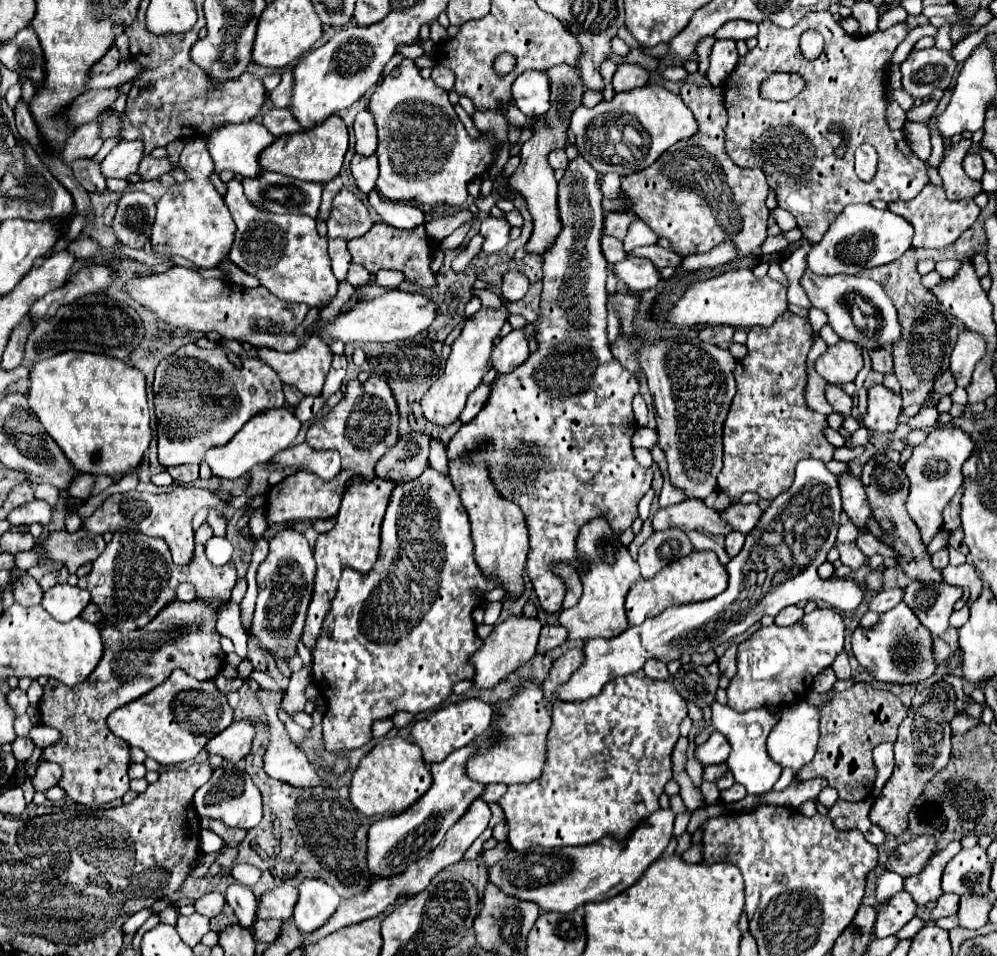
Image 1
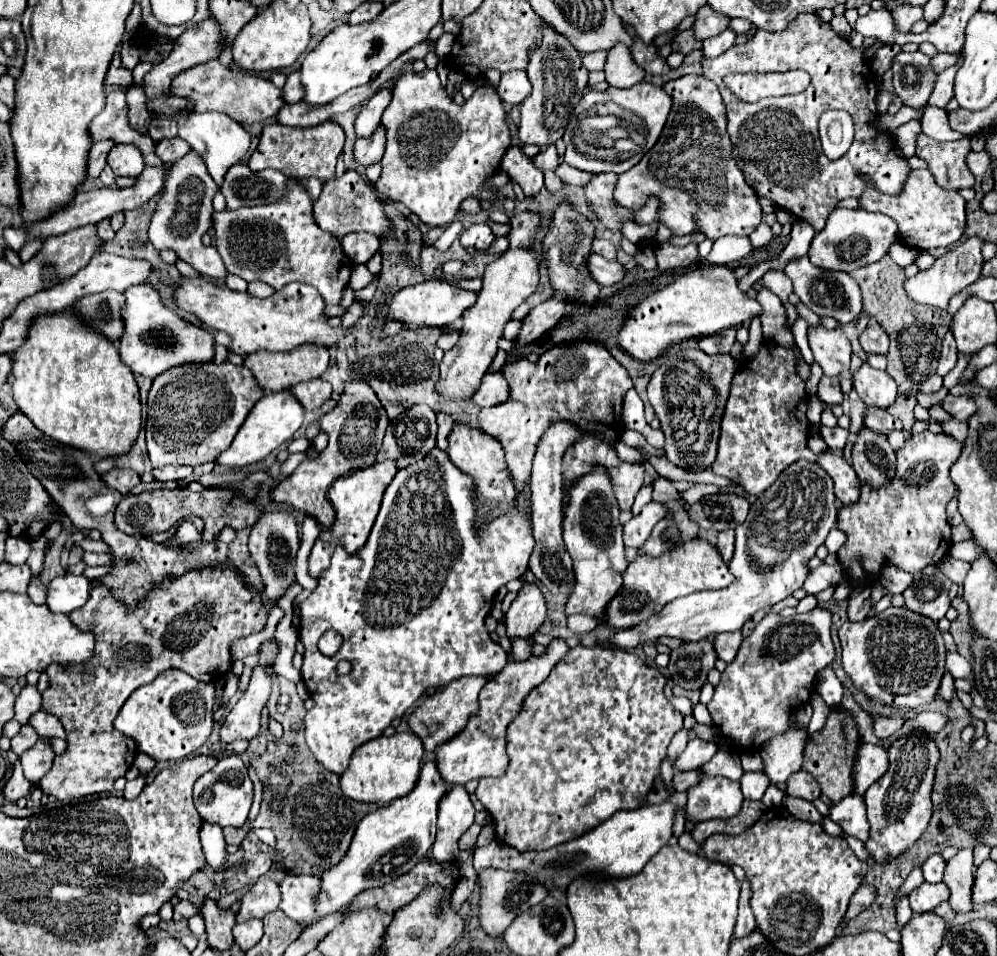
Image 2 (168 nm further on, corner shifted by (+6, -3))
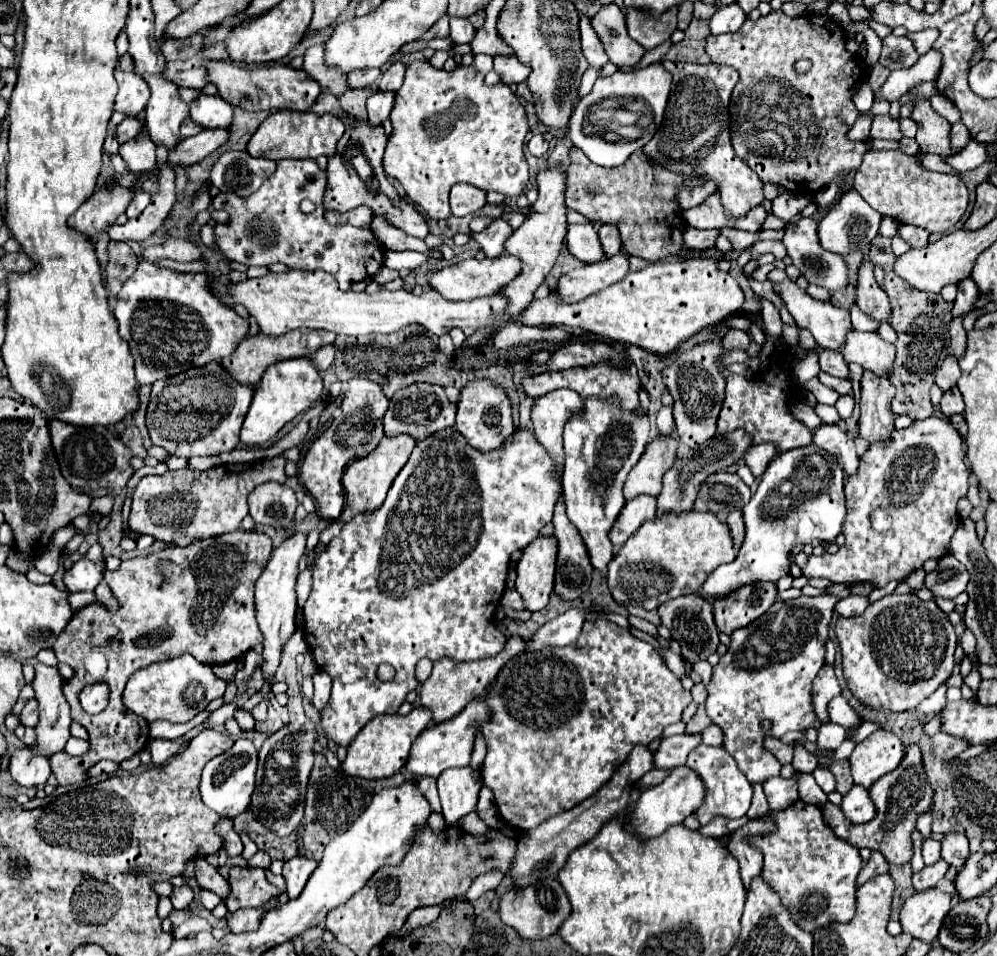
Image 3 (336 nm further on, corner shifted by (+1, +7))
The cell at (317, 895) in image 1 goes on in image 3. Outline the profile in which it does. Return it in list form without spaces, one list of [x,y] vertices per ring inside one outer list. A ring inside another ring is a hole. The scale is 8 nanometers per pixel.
[[[295,856],[289,858],[283,864],[283,878],[287,880],[287,892],[289,898],[297,898],[301,894],[301,890],[305,888],[311,872],[317,868],[317,862],[305,856]]]

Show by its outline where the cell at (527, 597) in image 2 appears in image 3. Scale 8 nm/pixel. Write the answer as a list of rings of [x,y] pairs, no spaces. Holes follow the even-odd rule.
[[[539,534],[535,542],[529,542],[521,550],[521,558],[515,566],[515,590],[523,596],[525,608],[531,612],[545,608],[549,602],[549,594],[553,590],[557,546],[559,544],[555,542],[553,534]]]

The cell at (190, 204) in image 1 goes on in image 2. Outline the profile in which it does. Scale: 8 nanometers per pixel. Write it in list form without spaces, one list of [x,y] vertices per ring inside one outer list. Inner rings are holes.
[[[188,152],[186,156],[182,156],[166,174],[164,188],[160,192],[156,210],[150,218],[148,240],[152,242],[152,246],[156,250],[174,250],[180,260],[188,262],[200,274],[204,274],[208,278],[224,280],[226,268],[222,264],[222,258],[220,258],[216,246],[202,244],[202,236],[206,232],[210,232],[210,228],[212,228],[212,212],[214,212],[212,198],[214,198],[216,190],[218,190],[218,186],[210,178],[202,156],[198,156],[194,152]]]

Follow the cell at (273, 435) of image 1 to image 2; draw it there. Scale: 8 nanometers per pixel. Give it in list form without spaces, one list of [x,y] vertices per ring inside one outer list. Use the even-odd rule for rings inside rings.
[[[288,390],[266,394],[262,398],[262,402],[258,402],[250,410],[250,416],[246,418],[246,424],[242,424],[242,428],[238,430],[234,444],[230,444],[230,448],[218,456],[216,464],[234,470],[234,468],[242,468],[242,466],[264,460],[270,452],[280,448],[284,442],[292,440],[292,436],[300,428],[302,420],[304,420],[304,408],[298,404],[298,400]]]

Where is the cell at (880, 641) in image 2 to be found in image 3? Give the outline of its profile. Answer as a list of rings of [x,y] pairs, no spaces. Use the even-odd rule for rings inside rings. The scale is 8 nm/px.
[[[889,594],[867,606],[865,614],[855,618],[839,618],[835,634],[843,652],[843,678],[853,696],[875,710],[903,712],[929,698],[953,672],[957,634],[935,602],[923,602],[913,594]]]

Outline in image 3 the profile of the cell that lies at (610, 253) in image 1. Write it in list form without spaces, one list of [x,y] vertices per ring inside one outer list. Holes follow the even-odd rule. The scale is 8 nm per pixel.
[[[601,224],[599,228],[599,240],[603,246],[605,256],[615,256],[621,250],[621,238],[619,238],[619,230],[613,224]]]

